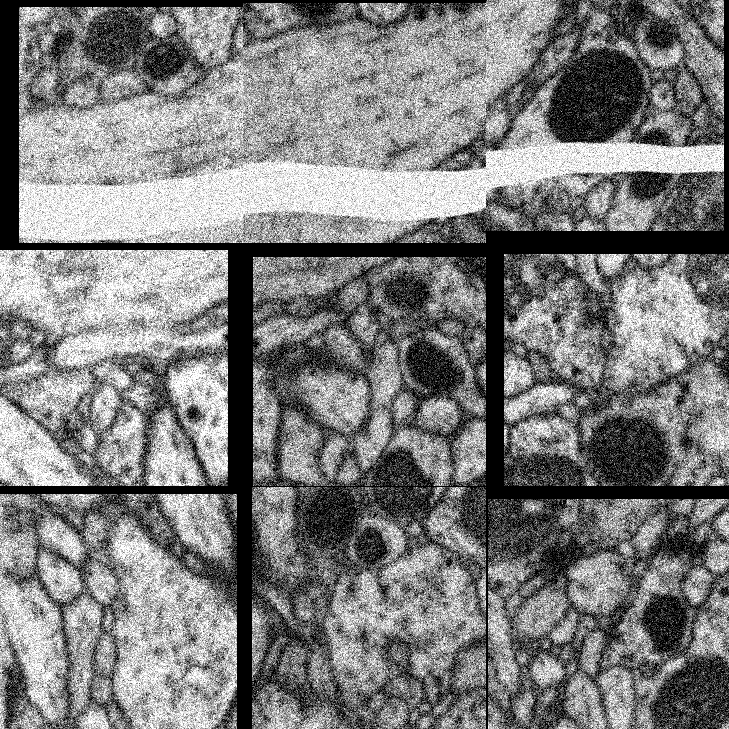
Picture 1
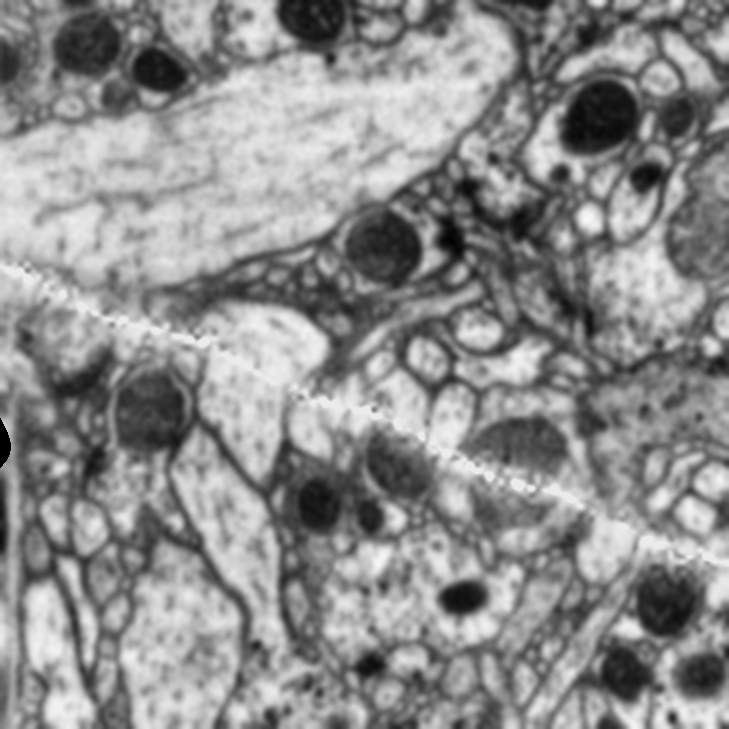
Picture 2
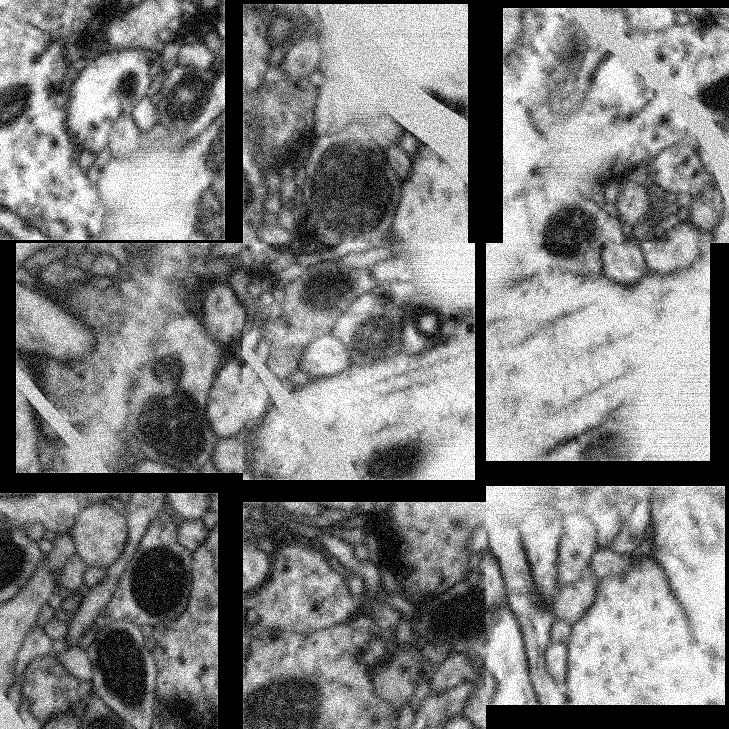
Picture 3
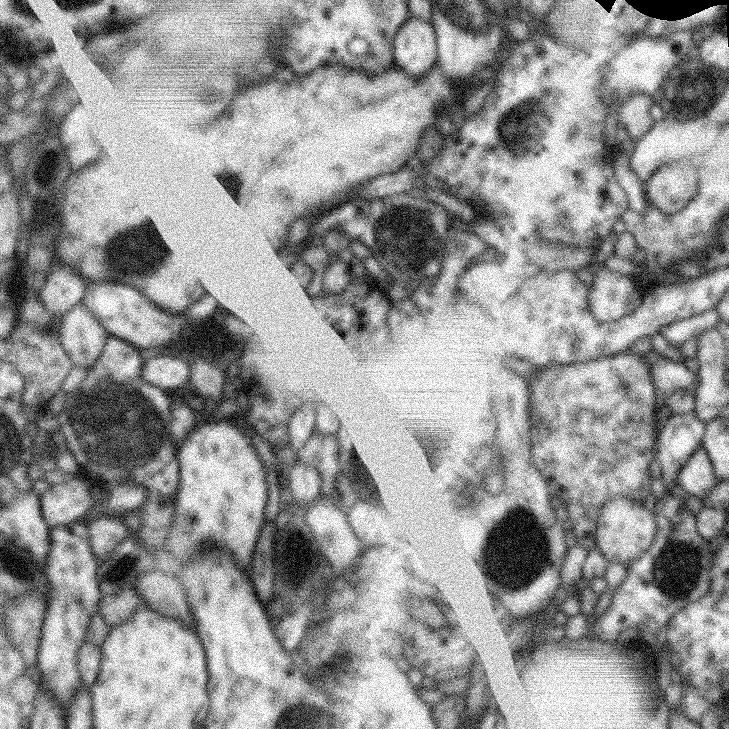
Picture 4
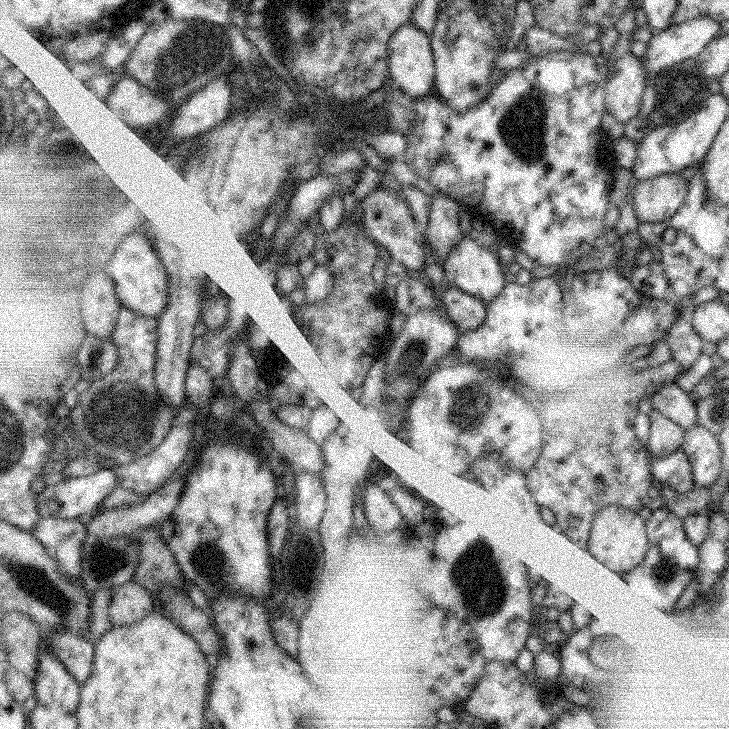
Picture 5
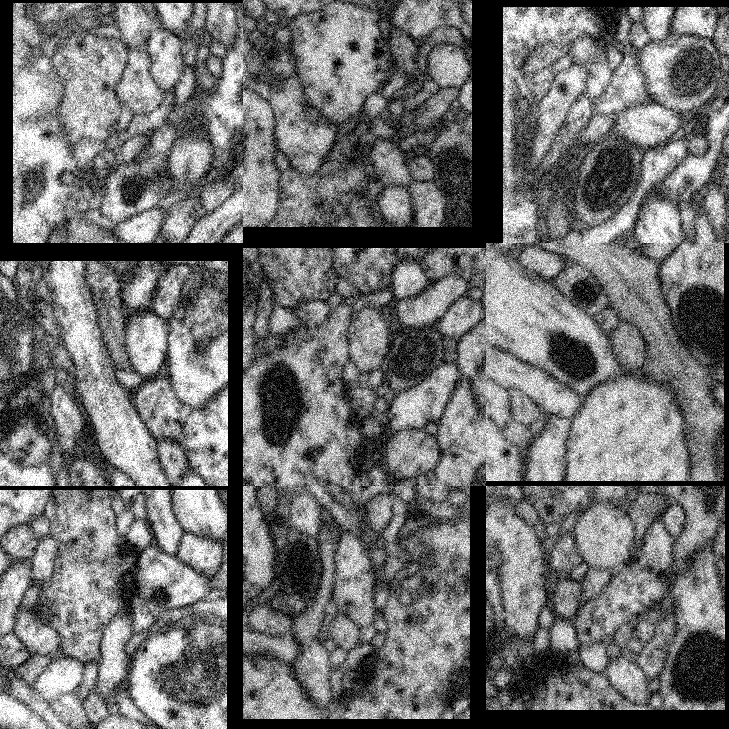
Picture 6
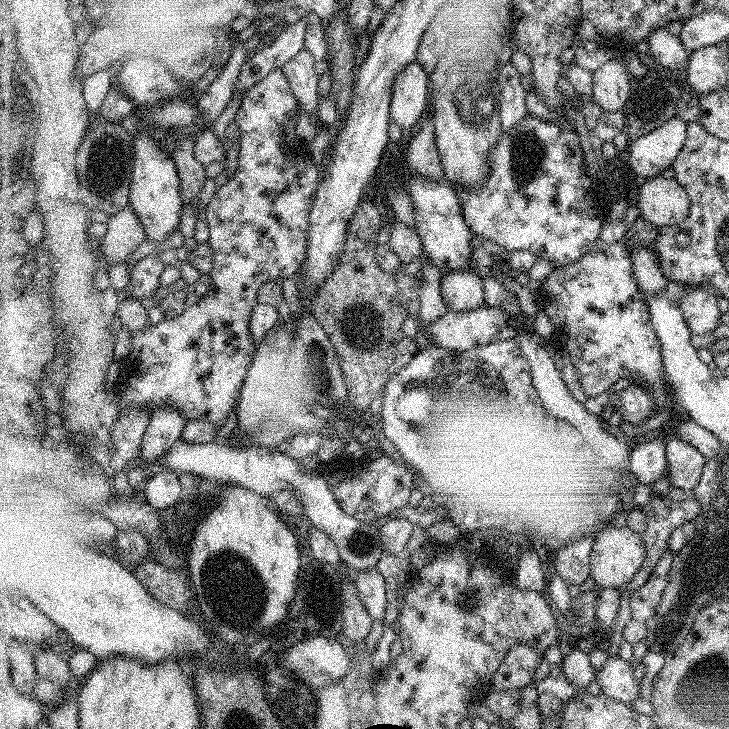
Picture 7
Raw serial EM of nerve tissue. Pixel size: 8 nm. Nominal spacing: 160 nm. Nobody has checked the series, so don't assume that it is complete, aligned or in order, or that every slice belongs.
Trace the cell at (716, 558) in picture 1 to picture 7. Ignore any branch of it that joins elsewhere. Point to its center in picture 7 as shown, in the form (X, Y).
(649, 463)

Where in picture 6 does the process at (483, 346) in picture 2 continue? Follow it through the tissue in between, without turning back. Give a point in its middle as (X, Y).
(196, 501)

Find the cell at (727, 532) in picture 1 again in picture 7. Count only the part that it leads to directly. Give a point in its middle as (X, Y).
(686, 465)

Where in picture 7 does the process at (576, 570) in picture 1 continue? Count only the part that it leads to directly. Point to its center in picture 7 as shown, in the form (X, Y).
(619, 554)

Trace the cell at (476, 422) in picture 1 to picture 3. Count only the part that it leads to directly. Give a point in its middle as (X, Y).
(234, 398)

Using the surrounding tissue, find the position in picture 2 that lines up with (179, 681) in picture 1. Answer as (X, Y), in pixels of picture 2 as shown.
(192, 651)

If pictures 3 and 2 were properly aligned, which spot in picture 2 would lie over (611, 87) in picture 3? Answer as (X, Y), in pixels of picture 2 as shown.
(363, 574)

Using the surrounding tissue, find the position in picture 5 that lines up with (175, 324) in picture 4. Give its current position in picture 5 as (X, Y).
(194, 312)

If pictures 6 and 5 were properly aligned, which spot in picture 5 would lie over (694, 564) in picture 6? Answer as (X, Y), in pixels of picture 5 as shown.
(712, 569)

